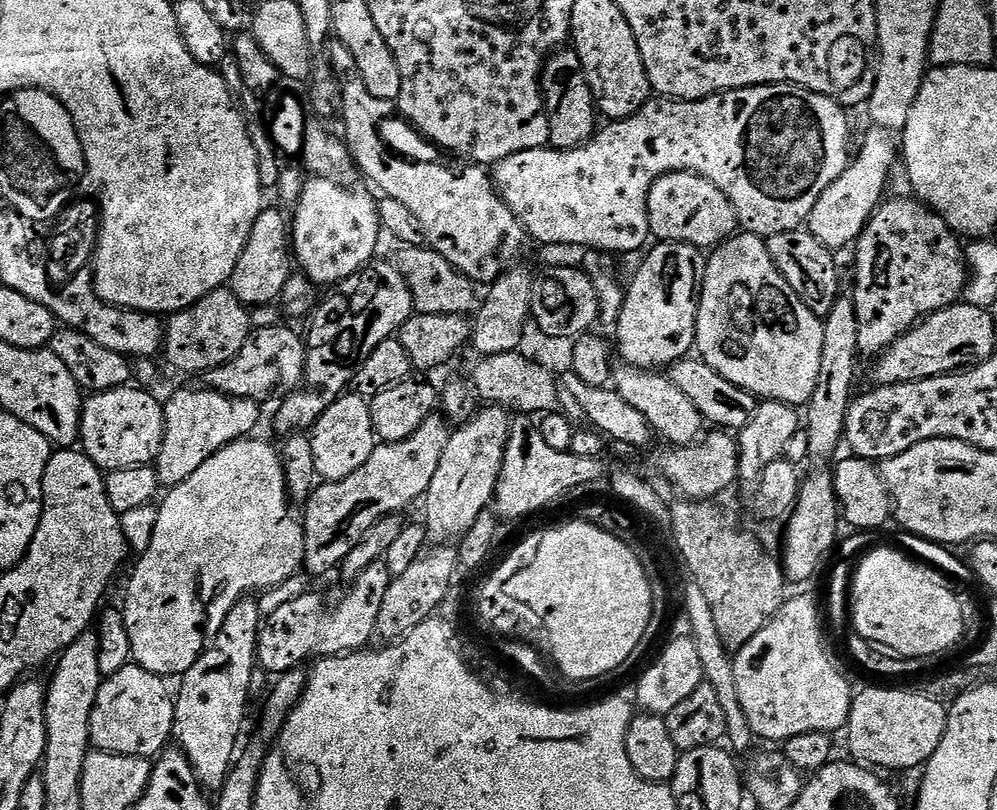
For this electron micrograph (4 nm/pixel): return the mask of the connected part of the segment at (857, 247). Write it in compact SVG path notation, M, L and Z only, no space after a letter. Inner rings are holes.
M885 199L854 245L856 277L850 295L858 314L861 357L879 357L925 316L957 303L968 287L970 269L961 237L927 204L911 199Z

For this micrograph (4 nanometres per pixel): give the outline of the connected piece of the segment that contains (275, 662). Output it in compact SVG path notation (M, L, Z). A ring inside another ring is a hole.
M377 562L366 566L362 574L358 574L351 581L348 593L341 598L337 604L324 604L324 600L314 593L308 592L305 596L296 596L293 600L288 600L285 604L280 604L272 613L263 617L260 625L260 637L256 647L256 659L259 667L264 668L273 674L281 674L290 671L292 668L299 668L304 664L303 660L309 662L325 656L340 656L341 654L351 654L363 649L368 639L376 636L376 623L378 622L378 610L382 610L382 598L386 598L386 590L390 590L393 582L392 571L387 563Z

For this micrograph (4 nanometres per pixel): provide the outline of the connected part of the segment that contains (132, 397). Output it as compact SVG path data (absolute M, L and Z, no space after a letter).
M125 386L89 395L84 402L80 419L82 451L98 467L108 472L123 468L142 468L151 465L162 450L164 437L164 406L143 387Z

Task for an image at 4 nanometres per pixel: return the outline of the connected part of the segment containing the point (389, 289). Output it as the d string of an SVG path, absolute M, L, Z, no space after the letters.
M373 262L361 272L355 272L350 279L335 285L329 292L332 293L325 300L323 297L319 301L318 307L307 321L309 324L308 334L306 333L303 388L285 396L279 405L281 408L276 412L276 428L281 434L307 433L312 429L318 418L322 418L324 411L349 391L362 362L366 362L366 358L370 358L370 354L374 354L374 350L378 350L382 342L393 339L399 333L400 327L414 314L410 290L392 262Z

